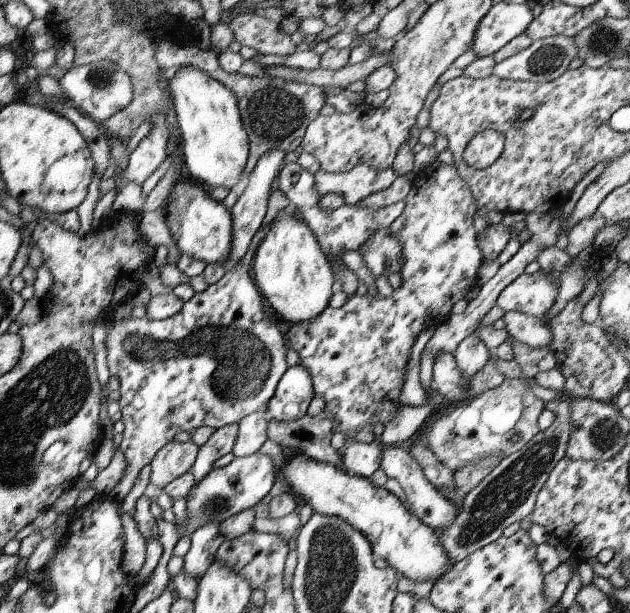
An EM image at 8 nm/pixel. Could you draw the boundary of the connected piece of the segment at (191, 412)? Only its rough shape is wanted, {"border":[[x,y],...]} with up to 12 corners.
{"border":[[255,246],[167,320],[105,328],[125,470],[267,408],[287,342]]}

